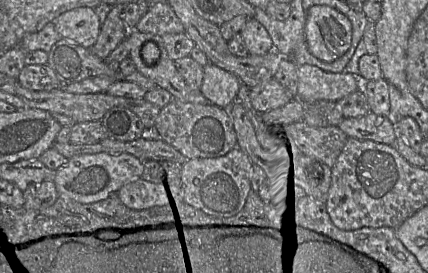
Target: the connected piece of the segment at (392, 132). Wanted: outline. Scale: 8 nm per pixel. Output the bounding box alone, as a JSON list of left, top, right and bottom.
[337,112,398,145]

